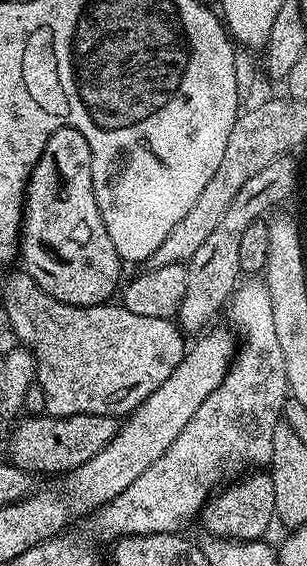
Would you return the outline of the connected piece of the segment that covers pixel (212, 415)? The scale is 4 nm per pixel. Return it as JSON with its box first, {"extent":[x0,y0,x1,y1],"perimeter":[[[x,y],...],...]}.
{"extent":[89,281,288,544],"perimeter":[[[243,281],[228,303],[229,310],[233,329],[239,335],[246,334],[246,339],[243,342],[241,339],[220,388],[196,408],[196,416],[184,424],[184,432],[172,440],[172,448],[168,448],[152,468],[136,476],[120,496],[89,515],[92,537],[110,544],[129,534],[181,531],[186,528],[182,526],[201,515],[202,507],[223,484],[251,468],[269,467],[272,432],[276,432],[276,424],[283,417],[288,387],[284,351],[276,336],[272,296],[268,294],[265,281]]]}

